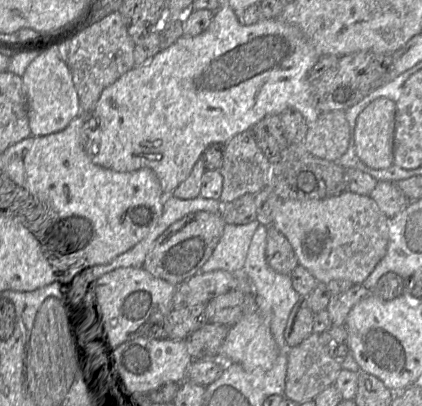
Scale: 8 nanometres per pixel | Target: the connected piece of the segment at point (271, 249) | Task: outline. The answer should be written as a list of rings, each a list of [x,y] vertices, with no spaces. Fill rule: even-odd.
[[[273,225],[267,226],[266,261],[277,273],[290,275],[299,265],[288,239]]]

